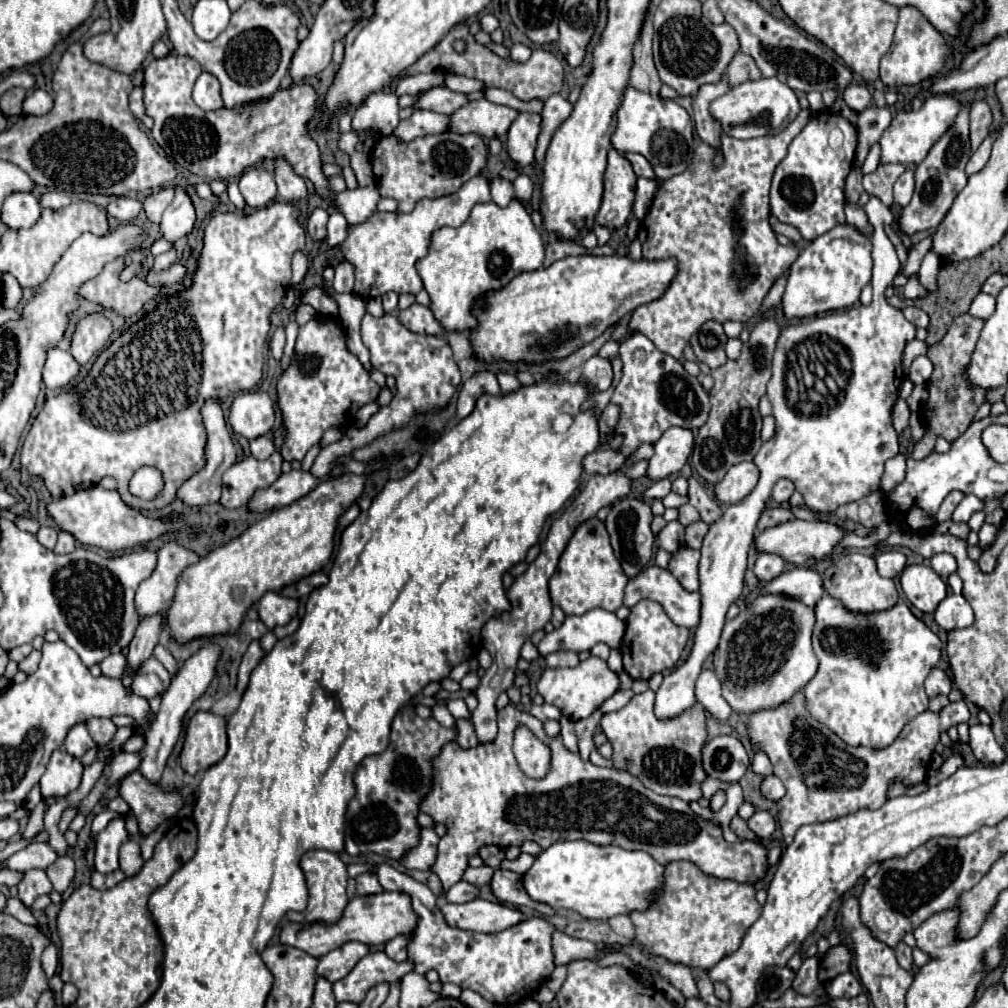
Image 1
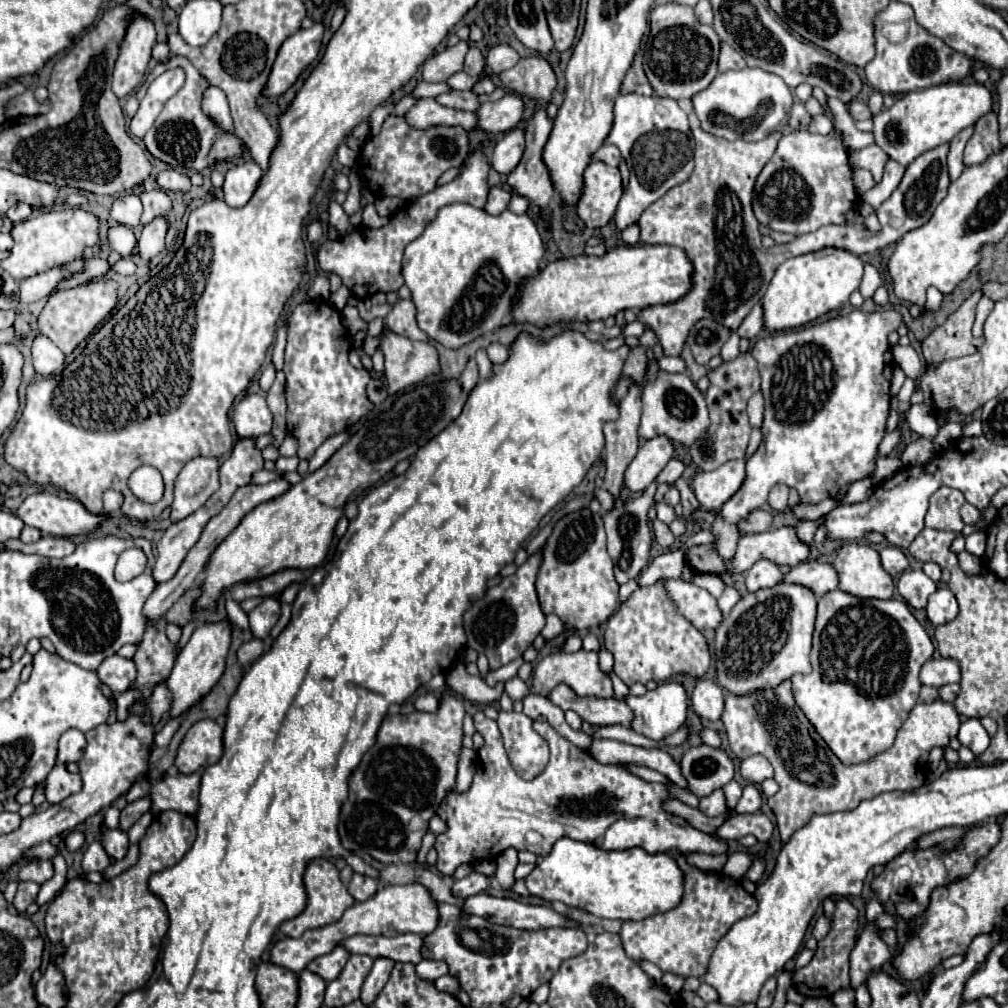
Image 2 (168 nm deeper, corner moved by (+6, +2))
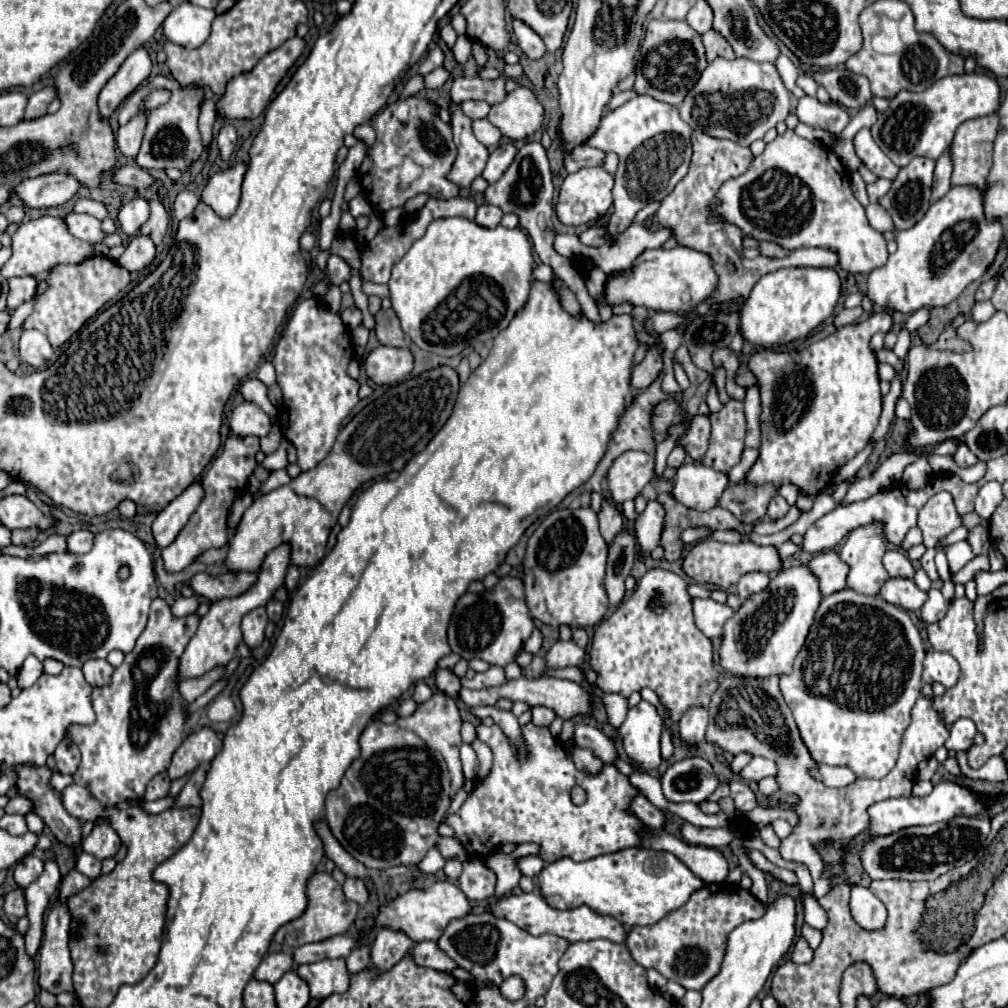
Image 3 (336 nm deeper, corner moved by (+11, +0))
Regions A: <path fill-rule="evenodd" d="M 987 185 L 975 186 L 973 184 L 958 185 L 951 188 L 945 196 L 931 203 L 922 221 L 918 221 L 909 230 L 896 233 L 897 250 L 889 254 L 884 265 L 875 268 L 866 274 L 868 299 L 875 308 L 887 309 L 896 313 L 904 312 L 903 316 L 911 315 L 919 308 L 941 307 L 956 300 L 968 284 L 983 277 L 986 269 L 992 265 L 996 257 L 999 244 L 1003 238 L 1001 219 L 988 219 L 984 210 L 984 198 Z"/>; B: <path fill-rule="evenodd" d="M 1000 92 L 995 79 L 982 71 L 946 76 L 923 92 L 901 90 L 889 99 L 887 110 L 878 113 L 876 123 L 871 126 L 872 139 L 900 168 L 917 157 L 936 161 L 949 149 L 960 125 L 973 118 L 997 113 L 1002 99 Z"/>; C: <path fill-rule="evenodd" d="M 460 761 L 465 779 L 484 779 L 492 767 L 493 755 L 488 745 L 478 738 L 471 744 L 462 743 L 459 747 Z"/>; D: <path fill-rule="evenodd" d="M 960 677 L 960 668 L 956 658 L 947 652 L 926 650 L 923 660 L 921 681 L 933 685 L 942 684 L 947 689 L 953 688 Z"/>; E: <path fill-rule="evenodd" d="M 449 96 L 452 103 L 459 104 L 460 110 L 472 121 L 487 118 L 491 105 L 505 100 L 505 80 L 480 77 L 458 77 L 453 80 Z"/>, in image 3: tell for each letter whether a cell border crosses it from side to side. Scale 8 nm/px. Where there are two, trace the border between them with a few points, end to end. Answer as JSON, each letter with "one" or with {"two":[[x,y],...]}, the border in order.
{"A":"one","B":"one","C":{"two":[[471,744],[478,760],[477,778]]},"D":"one","E":{"two":[[458,103],[466,99],[480,99],[490,105]]}}

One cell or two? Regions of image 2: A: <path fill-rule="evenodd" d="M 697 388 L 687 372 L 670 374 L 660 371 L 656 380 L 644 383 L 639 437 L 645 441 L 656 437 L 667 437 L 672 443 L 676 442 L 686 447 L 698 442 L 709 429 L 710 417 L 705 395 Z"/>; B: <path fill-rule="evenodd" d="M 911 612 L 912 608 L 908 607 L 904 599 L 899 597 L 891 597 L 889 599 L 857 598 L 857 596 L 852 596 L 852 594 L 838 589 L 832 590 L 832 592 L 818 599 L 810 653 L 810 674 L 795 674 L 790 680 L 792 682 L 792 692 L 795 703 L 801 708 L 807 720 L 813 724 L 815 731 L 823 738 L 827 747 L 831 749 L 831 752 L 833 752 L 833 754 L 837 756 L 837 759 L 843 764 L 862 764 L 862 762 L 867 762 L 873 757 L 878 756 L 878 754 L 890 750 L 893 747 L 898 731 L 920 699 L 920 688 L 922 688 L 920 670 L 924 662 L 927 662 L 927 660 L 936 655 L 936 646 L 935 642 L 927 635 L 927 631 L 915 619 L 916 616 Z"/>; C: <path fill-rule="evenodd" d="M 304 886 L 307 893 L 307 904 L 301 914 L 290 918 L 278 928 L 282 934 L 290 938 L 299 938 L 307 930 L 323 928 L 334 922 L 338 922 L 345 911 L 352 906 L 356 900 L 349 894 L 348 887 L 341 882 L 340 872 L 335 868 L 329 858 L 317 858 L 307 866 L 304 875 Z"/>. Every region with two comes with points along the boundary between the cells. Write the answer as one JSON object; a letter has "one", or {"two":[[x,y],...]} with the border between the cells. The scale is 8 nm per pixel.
{"A":"one","B":"one","C":"one"}

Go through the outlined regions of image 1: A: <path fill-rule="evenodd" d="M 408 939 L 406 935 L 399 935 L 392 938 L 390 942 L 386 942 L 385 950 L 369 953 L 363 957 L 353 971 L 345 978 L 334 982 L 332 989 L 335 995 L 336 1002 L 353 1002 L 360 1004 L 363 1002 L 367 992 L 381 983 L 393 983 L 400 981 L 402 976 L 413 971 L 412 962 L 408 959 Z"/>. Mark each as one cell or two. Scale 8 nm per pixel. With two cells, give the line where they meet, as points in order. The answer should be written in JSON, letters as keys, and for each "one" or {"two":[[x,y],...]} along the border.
{"A":{"two":[[384,951],[394,961],[399,962],[407,959]]}}

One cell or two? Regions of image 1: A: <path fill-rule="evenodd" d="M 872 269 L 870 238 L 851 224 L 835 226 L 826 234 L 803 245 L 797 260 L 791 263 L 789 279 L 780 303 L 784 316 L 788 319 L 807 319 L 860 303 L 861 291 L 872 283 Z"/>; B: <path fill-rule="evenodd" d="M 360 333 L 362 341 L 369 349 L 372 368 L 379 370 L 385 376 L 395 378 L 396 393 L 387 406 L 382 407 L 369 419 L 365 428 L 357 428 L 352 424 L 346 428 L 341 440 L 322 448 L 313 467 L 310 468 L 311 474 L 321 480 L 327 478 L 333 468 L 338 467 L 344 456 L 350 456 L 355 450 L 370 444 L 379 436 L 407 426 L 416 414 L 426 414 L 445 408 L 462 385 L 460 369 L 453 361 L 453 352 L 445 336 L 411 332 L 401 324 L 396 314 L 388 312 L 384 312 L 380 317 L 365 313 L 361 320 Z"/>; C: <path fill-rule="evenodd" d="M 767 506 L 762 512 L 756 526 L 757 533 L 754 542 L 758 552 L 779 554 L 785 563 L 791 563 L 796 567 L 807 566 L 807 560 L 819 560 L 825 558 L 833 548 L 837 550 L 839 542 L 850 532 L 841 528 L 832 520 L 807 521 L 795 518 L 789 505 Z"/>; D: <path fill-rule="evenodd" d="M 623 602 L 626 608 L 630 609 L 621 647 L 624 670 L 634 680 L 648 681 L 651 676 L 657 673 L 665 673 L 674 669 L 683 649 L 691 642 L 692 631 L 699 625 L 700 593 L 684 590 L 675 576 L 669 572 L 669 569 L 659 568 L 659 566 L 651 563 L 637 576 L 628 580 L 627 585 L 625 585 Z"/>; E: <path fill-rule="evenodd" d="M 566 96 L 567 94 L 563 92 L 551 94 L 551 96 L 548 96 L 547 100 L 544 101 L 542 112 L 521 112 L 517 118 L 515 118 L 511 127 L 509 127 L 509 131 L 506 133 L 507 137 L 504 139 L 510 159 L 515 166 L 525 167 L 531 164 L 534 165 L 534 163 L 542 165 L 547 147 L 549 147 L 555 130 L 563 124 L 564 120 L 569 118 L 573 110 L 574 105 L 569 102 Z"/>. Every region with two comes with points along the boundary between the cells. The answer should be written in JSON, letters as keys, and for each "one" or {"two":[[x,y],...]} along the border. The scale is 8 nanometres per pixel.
{"A":"one","B":"one","C":{"two":[[794,519],[782,521],[757,531]]},"D":{"two":[[629,608],[640,599],[652,599],[674,623],[691,631]]},"E":{"two":[[540,113],[541,130],[534,154],[536,162]]}}

